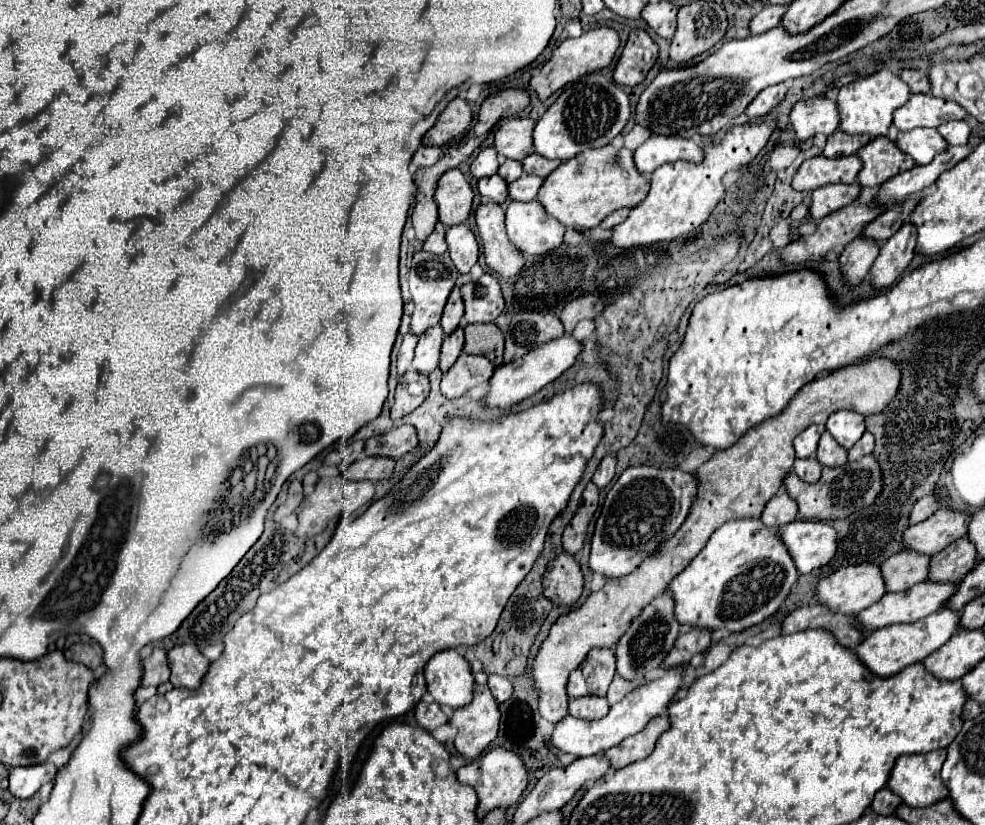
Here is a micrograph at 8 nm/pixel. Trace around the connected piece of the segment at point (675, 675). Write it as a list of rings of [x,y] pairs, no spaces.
[[[684,665],[682,667],[674,667],[674,669],[666,669],[666,673],[660,679],[648,681],[644,685],[638,685],[634,691],[630,691],[622,701],[614,703],[608,711],[606,717],[596,719],[596,721],[584,721],[584,719],[576,719],[572,715],[568,715],[566,719],[562,719],[554,733],[552,733],[552,743],[554,747],[558,747],[564,753],[574,753],[578,757],[586,757],[586,755],[596,755],[596,753],[604,753],[610,747],[618,745],[620,741],[624,741],[626,737],[642,731],[646,727],[646,723],[658,715],[664,715],[668,705],[672,703],[674,695],[678,693],[680,685],[684,681]]]

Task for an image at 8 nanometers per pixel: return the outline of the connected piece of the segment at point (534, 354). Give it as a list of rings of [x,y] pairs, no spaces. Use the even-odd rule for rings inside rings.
[[[562,335],[558,339],[552,339],[550,343],[544,343],[542,347],[534,347],[534,351],[526,353],[522,359],[496,367],[496,371],[490,379],[490,391],[484,397],[486,405],[490,409],[508,409],[510,405],[516,405],[522,399],[532,397],[544,385],[548,385],[550,381],[560,377],[568,367],[572,367],[580,351],[582,351],[582,343],[578,339],[574,339],[572,335]]]

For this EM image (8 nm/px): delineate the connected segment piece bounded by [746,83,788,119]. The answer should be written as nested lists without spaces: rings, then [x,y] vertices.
[[[784,83],[766,87],[766,89],[760,91],[760,93],[756,95],[756,99],[746,107],[746,115],[748,115],[750,119],[760,119],[760,117],[768,115],[768,113],[784,99],[786,91],[788,91],[788,87],[786,87]]]

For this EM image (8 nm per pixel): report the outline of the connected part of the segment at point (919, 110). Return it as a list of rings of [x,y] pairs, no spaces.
[[[916,93],[906,105],[894,111],[894,127],[898,131],[910,131],[916,127],[938,127],[944,121],[962,121],[966,117],[966,109],[954,101]]]

